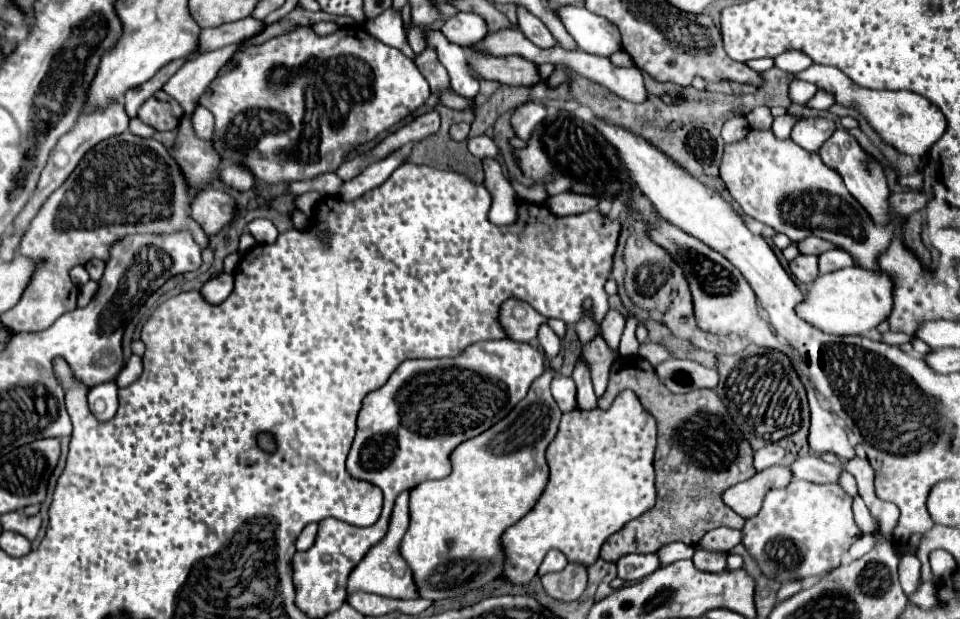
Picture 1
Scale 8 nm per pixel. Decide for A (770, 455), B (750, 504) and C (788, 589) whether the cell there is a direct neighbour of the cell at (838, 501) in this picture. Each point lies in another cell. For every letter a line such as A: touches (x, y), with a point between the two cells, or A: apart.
A: apart
B: touches (765, 496)
C: touches (789, 580)

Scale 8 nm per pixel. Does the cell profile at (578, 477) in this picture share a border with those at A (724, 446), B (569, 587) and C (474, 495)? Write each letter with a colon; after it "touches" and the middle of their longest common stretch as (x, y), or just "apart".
A: touches (653, 460)
B: touches (580, 562)
C: touches (536, 501)

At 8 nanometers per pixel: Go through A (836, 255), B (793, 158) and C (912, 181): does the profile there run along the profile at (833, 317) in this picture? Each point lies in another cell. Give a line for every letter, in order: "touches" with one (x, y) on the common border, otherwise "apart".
A: touches (837, 269)
B: touches (866, 267)
C: apart

